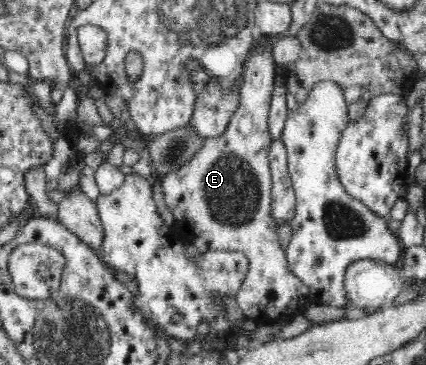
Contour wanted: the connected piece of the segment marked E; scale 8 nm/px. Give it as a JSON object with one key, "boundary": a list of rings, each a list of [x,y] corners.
{"boundary":[[[257,37],[257,43],[259,51],[251,55],[246,63],[239,103],[228,121],[225,133],[216,138],[206,138],[204,146],[197,151],[192,161],[168,174],[161,187],[167,207],[184,231],[185,242],[193,244],[201,252],[234,251],[247,256],[249,269],[235,299],[243,316],[259,327],[279,317],[293,320],[298,315],[303,316],[309,305],[306,298],[310,292],[289,269],[285,250],[279,244],[276,219],[272,214],[272,172],[269,161],[272,132],[269,131],[268,117],[278,72],[269,43],[265,43],[263,37]]]}

